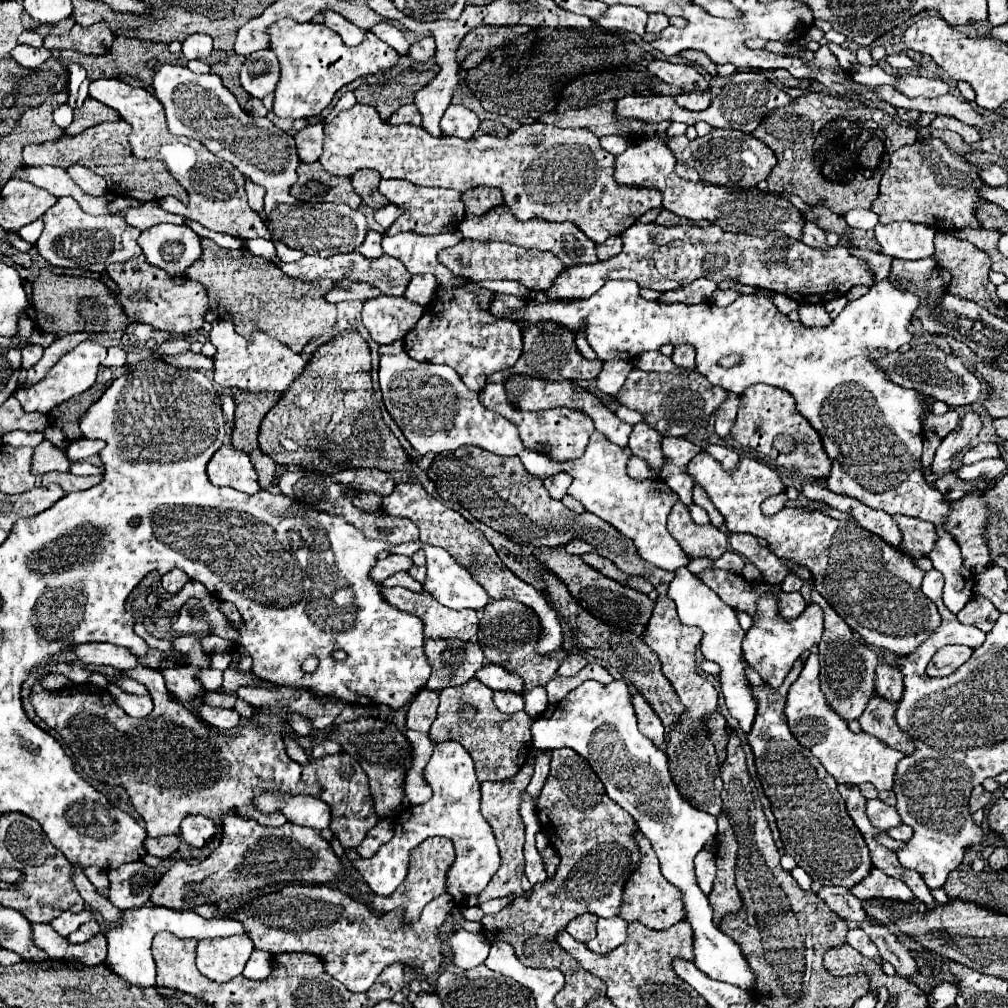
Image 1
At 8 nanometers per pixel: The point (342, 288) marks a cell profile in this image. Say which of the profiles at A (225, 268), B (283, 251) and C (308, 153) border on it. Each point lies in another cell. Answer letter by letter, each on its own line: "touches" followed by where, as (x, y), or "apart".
A: touches (327, 292)
B: apart
C: apart

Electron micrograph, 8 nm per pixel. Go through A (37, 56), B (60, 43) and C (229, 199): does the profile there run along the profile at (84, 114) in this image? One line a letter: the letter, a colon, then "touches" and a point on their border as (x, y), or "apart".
A: apart
B: apart
C: touches (106, 105)

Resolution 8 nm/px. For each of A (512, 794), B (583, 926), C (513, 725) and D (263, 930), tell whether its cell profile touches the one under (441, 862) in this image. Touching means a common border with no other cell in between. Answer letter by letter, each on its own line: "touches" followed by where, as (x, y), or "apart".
A: apart
B: apart
C: apart
D: touches (400, 912)

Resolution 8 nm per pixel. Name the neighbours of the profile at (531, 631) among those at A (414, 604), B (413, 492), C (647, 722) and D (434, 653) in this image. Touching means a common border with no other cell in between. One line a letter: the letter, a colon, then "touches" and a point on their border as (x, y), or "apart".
A: touches (478, 623)
B: touches (534, 614)
C: apart
D: touches (482, 651)

